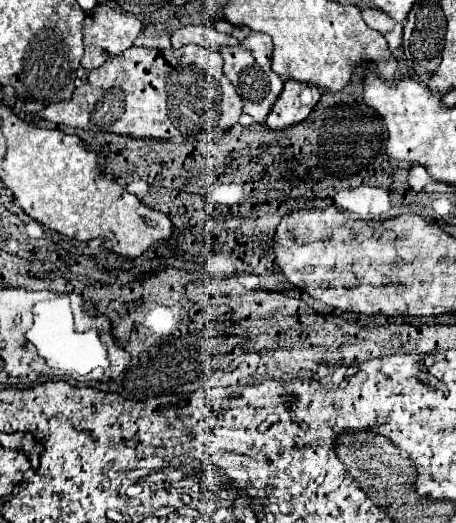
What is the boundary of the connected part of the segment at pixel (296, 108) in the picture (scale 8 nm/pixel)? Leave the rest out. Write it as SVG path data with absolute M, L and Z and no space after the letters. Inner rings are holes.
M285 82L285 90L281 92L281 98L277 100L277 106L273 106L273 110L271 110L265 124L271 130L283 130L287 126L299 124L299 122L307 120L307 116L313 112L319 98L321 98L321 90L317 90L317 86L301 86L297 82ZM305 88L307 90L313 88L309 104L305 104L301 100L301 92Z

